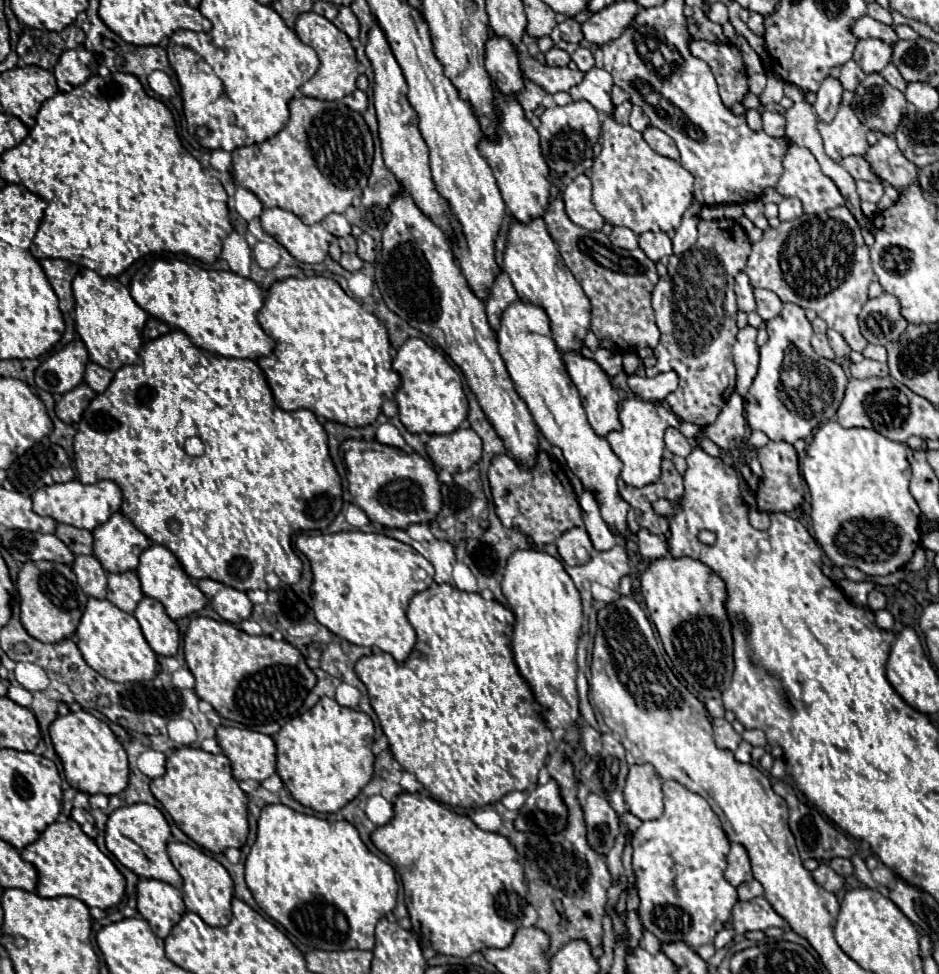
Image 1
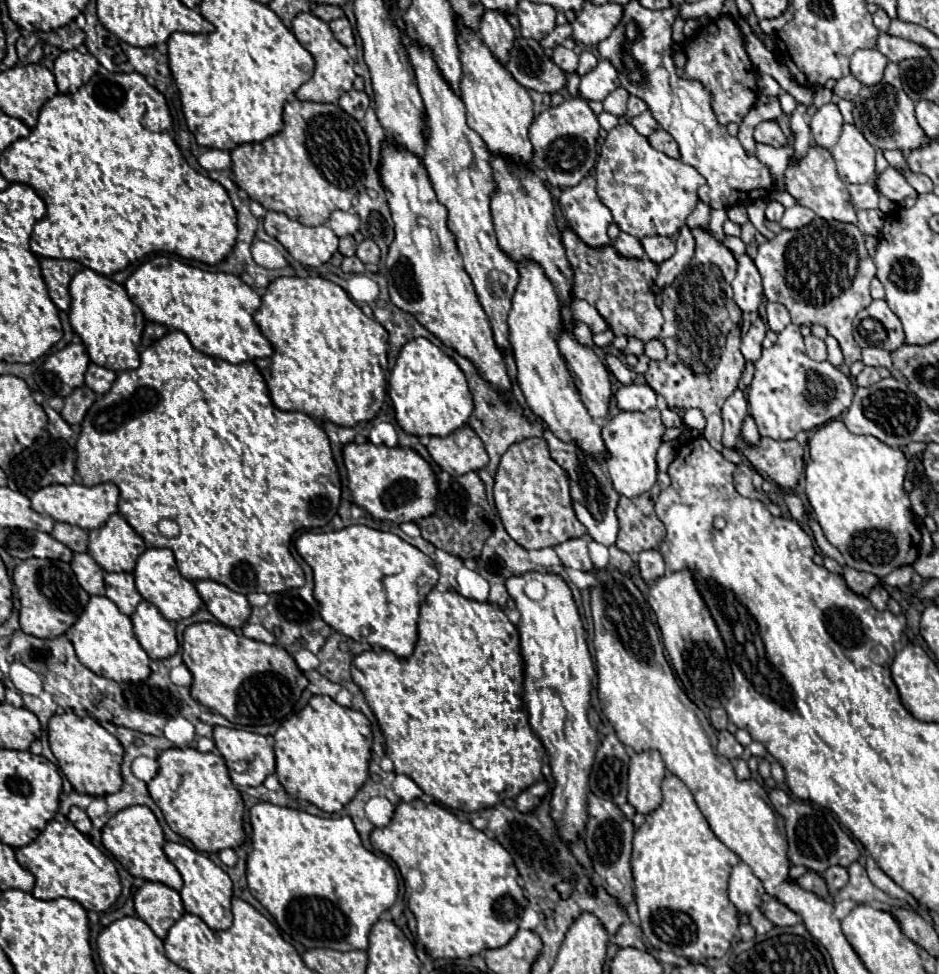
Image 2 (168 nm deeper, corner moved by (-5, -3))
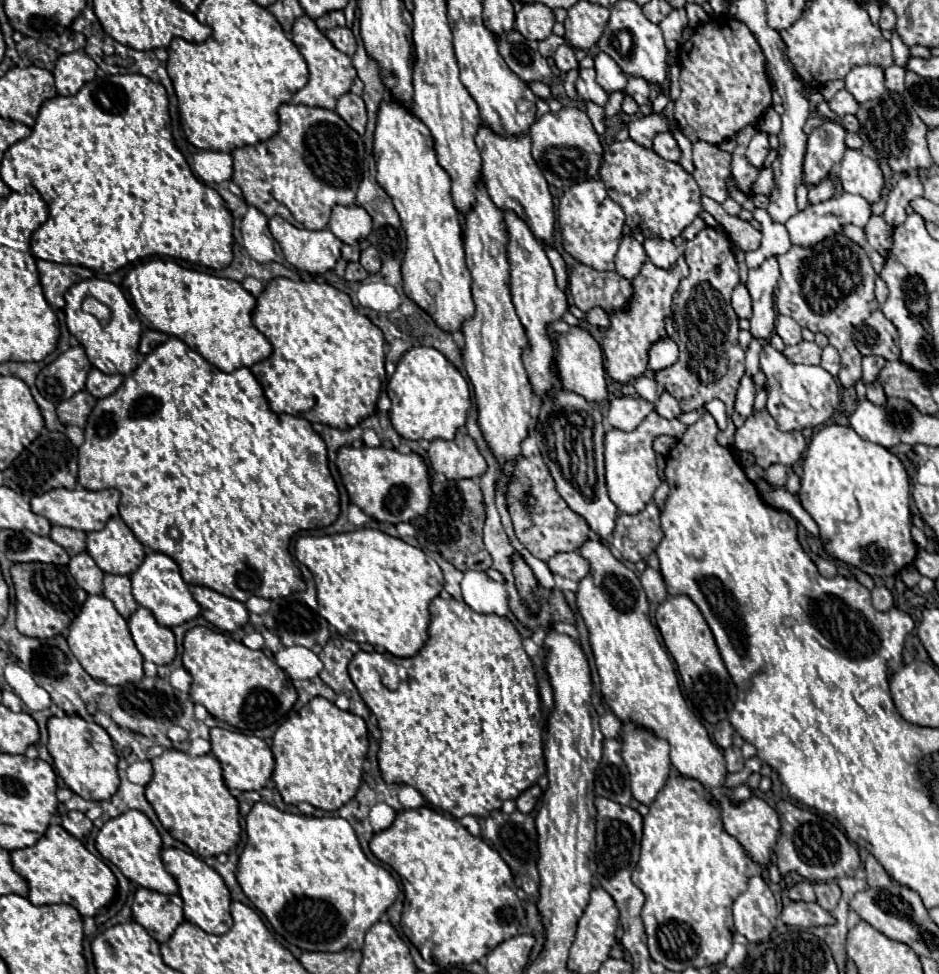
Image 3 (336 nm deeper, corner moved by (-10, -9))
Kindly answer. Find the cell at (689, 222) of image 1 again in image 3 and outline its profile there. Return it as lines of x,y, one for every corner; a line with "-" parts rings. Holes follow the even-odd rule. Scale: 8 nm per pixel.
684,257
678,259
678,263
670,269
660,269
654,263
646,261
642,265
642,271
632,279
634,293
630,301
626,303
624,309
620,311
610,311
610,327
604,333
602,339
602,351
604,351
604,365
608,375
618,381
618,383
628,383
634,381
636,377
642,377
644,371
648,369
648,351
652,343
658,339
666,337
664,329
664,319
672,315
670,305
672,305
672,295
678,289
678,283
682,277
688,275
688,265

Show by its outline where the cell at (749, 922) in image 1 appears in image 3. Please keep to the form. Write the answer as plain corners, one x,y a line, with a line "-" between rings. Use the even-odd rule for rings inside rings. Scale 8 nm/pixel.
806,901
788,903
782,909
780,919
792,927
820,927
836,923
832,913
828,913
818,903
806,903

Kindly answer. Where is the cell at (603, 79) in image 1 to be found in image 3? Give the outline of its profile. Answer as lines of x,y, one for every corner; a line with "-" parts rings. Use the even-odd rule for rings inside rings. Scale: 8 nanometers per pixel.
600,51
594,57
594,69
596,69
596,83
604,87
608,93
626,89
628,75
614,63
614,59
610,59
610,55

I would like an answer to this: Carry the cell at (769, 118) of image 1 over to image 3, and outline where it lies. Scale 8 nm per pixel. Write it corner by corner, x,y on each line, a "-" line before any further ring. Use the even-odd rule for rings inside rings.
758,131
758,133
752,137
752,141
750,141
748,149
746,149
746,159
748,159
748,163
754,165
756,169
762,169
768,151
770,151
770,147
768,147
768,133

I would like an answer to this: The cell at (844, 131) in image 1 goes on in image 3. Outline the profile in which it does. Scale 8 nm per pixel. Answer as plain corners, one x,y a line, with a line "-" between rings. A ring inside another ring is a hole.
848,149
836,173
846,193
860,195
868,203
880,201
880,191
885,184
882,170
874,159
862,155
860,149

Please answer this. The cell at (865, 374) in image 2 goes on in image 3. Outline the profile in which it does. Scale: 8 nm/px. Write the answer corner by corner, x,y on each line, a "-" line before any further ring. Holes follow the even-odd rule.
868,383
866,389
868,389
866,399
868,399
870,403
874,403
874,405
882,405
882,403
886,403
886,395
884,395
880,383

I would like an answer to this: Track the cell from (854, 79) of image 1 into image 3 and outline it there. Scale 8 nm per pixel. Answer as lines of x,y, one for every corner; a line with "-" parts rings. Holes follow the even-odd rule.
842,89
842,91
838,91
832,99
828,99
826,101
828,105
830,105
830,109
842,119
844,115
848,115
848,113
856,113
858,111
858,103
856,103
856,99
846,91
846,89

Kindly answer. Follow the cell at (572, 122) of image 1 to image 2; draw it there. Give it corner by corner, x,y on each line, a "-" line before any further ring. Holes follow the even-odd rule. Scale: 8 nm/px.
569,97
563,105
545,109
529,127
529,139
533,143
533,165
547,175
551,185
563,189
573,187
595,167
597,135
599,121
597,115
589,109
589,103
581,97

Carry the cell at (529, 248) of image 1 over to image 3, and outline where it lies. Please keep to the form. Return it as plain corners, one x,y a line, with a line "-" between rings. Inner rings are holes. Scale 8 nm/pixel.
480,125
476,133
476,145
482,153
482,175
486,181
486,189
490,199
498,209
512,209
522,217
538,241
554,245
552,231
554,231
554,203
548,191
548,183
532,159
530,153
530,135
510,135
502,137
494,133
490,127

